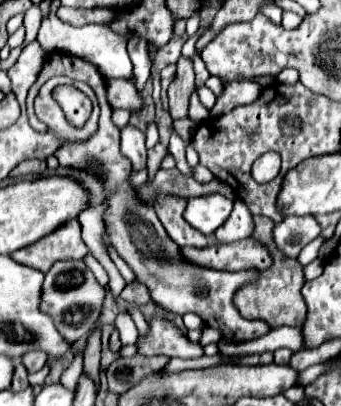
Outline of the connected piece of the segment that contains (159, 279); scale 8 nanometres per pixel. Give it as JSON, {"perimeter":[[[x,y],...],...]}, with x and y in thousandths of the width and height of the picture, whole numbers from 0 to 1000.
{"perimeter":[[[155,123],[138,138],[138,148],[114,177],[109,202],[85,222],[79,286],[85,286],[91,310],[120,320],[120,325],[138,325],[138,310],[120,315],[120,300],[109,296],[109,286],[97,276],[97,241],[109,236],[114,217],[138,202],[138,192],[155,192],[167,182],[191,182],[214,197],[255,202],[284,232],[284,246],[296,261],[296,291],[290,291],[290,315],[279,330],[267,330],[255,345],[238,345],[238,350],[191,345],[167,365],[161,384],[185,414],[226,414],[226,419],[243,414],[243,419],[261,419],[296,438],[302,468],[308,468],[308,498],[314,498],[314,517],[302,527],[302,552],[308,552],[308,567],[320,576],[320,591],[343,611],[349,631],[396,670],[402,690],[437,709],[443,734],[484,764],[501,764],[519,773],[543,773],[543,768],[584,773],[607,803],[648,808],[654,833],[666,833],[666,837],[701,842],[701,837],[742,837],[742,833],[777,828],[795,813],[783,793],[718,788],[713,778],[701,778],[701,768],[683,754],[683,724],[707,704],[742,695],[748,670],[742,665],[636,670],[636,665],[589,665],[584,655],[531,650],[531,635],[519,635],[525,606],[490,581],[490,571],[484,571],[478,552],[466,547],[449,507],[437,507],[431,498],[419,498],[402,483],[402,468],[378,448],[378,429],[390,419],[384,399],[349,374],[349,320],[326,300],[326,261],[314,251],[314,207],[308,207],[314,197],[296,187],[296,177],[284,172],[279,158],[267,158],[243,143],[226,143],[214,133],[196,133],[185,123]]]}

